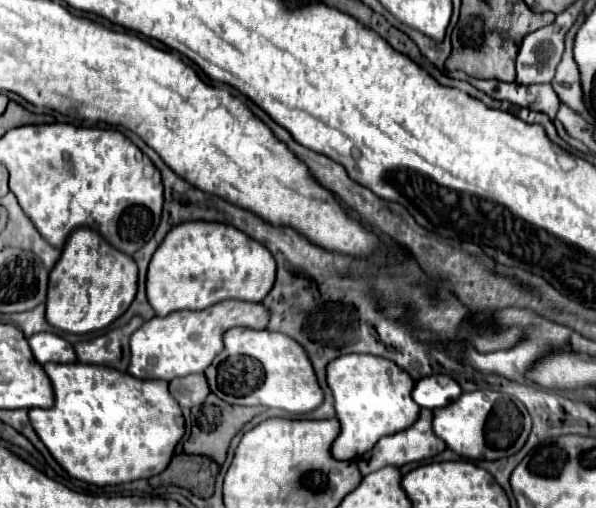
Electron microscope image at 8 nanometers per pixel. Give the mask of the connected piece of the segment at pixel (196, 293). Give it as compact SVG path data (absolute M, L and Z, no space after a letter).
M188 221L172 227L152 255L146 293L156 315L164 317L180 309L206 309L224 299L260 303L270 293L274 275L272 253L240 229L224 223Z

